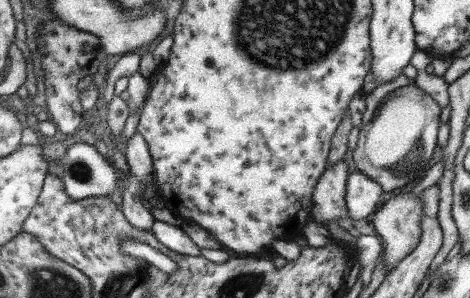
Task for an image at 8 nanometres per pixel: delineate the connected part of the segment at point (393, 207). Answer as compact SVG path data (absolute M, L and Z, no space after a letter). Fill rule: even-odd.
M409 188L397 193L388 201L384 201L372 215L374 230L383 240L383 254L381 261L387 266L387 270L393 270L393 266L409 255L414 247L418 245L421 237L421 219L423 218L423 201L419 200L421 195L411 194Z

